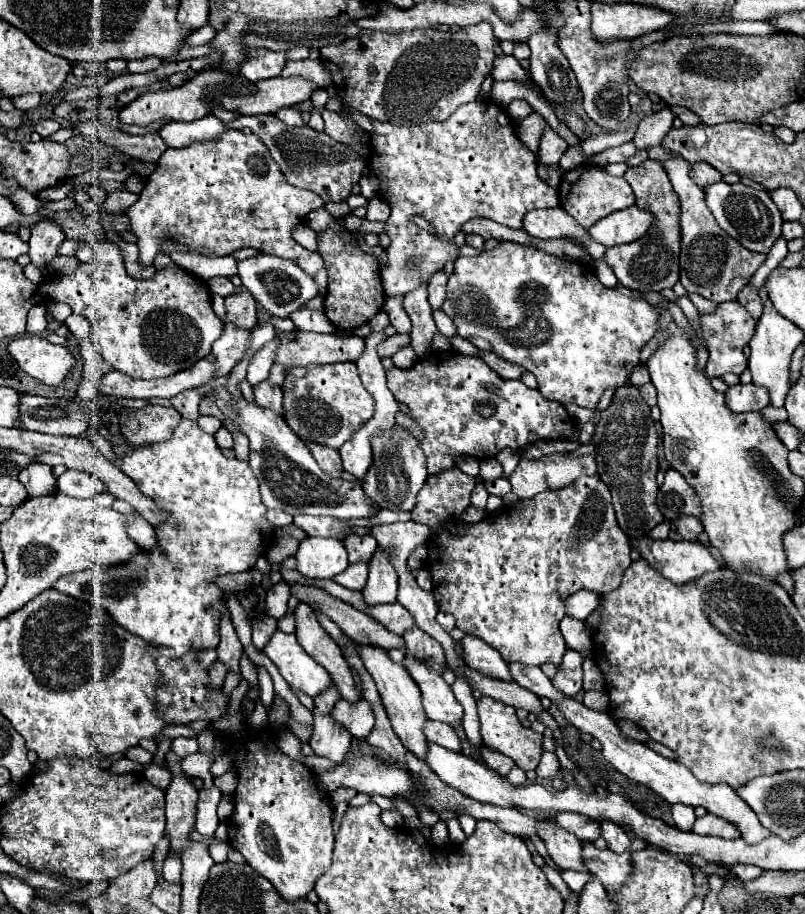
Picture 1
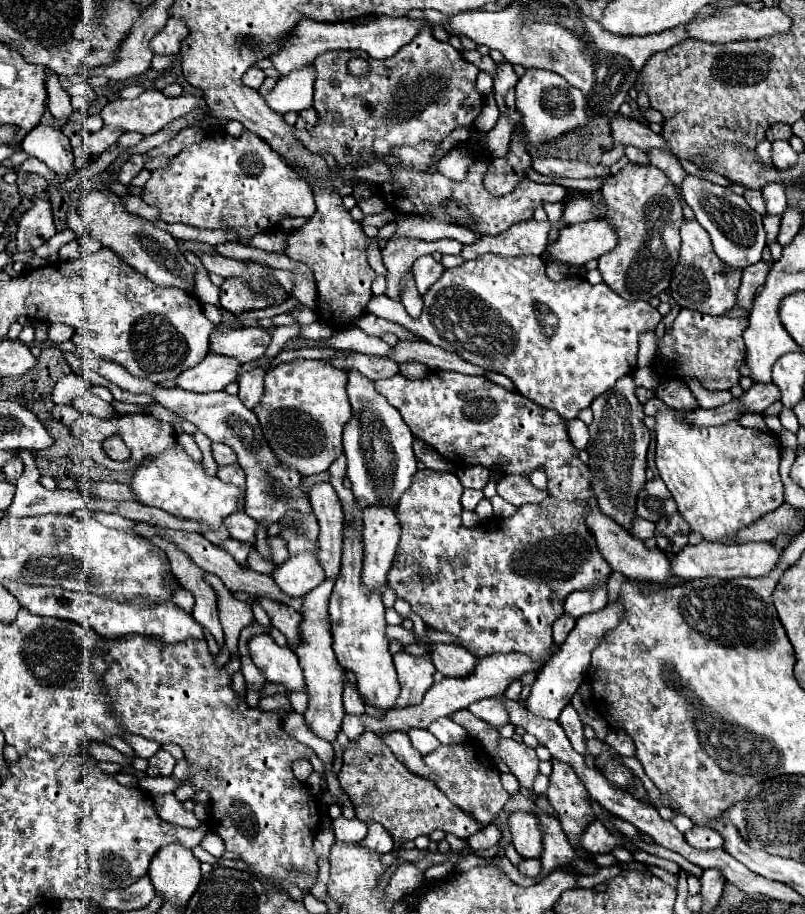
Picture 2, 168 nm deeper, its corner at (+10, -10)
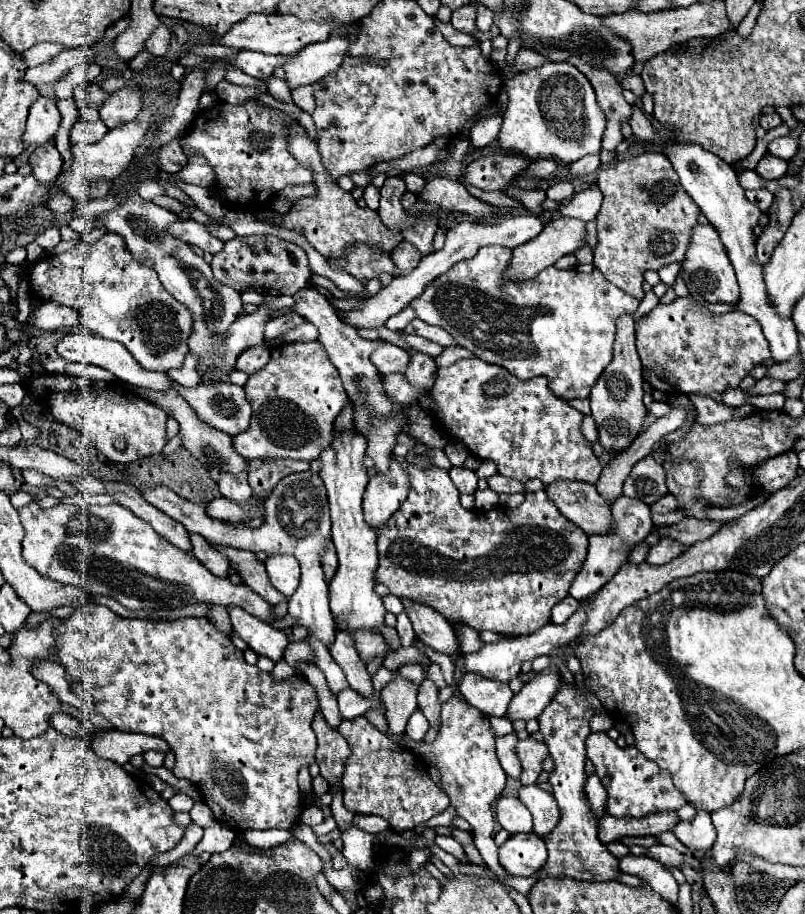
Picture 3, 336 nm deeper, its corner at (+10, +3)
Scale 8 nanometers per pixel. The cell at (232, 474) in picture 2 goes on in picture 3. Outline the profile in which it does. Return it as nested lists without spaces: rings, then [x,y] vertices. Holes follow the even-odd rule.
[[[222,473],[218,481],[218,489],[226,499],[236,501],[236,503],[246,503],[252,497],[252,487],[248,483],[246,473],[238,473],[238,475]]]

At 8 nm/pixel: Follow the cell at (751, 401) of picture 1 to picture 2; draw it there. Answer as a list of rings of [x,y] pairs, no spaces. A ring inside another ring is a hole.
[[[754,384],[748,392],[742,394],[740,402],[748,412],[764,412],[770,404],[780,400],[780,390],[776,384]]]

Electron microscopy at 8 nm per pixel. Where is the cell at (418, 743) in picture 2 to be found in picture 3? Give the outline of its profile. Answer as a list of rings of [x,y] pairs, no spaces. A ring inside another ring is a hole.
[[[414,711],[412,717],[408,719],[408,725],[406,725],[406,735],[414,741],[422,741],[426,737],[426,731],[428,731],[430,723],[428,719],[424,717],[422,711]]]

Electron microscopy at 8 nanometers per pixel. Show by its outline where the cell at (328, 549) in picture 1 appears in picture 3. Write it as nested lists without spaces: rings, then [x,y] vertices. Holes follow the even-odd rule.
[[[272,555],[266,559],[270,583],[286,597],[290,597],[300,583],[300,567],[294,555]]]

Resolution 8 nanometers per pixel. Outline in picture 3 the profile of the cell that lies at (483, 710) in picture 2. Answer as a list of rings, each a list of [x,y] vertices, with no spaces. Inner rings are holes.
[[[464,675],[458,689],[468,705],[480,709],[484,715],[494,715],[494,717],[506,715],[514,695],[506,683],[482,679],[476,675]]]

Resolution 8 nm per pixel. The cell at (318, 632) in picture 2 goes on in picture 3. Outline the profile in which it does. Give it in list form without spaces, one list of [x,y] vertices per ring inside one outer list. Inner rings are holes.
[[[310,471],[304,473],[292,473],[284,477],[272,491],[272,497],[278,495],[278,501],[268,501],[268,515],[262,523],[262,527],[252,529],[248,525],[228,525],[222,521],[214,521],[204,513],[202,505],[190,503],[182,497],[178,497],[172,489],[168,487],[150,487],[140,491],[142,497],[182,523],[188,533],[198,533],[206,537],[208,543],[212,545],[224,545],[224,547],[236,547],[236,549],[246,549],[246,551],[264,551],[268,555],[274,553],[292,553],[296,555],[300,569],[302,569],[302,579],[300,587],[288,601],[288,615],[296,619],[300,627],[308,631],[306,641],[310,643],[314,651],[314,665],[326,675],[328,687],[332,693],[340,693],[342,689],[348,687],[344,671],[338,667],[338,663],[330,655],[330,643],[334,643],[336,635],[336,623],[332,619],[330,607],[328,607],[328,583],[322,577],[322,565],[320,565],[320,553],[326,547],[326,539],[330,537],[330,513],[328,513],[328,497],[324,483],[320,475],[312,475]]]

